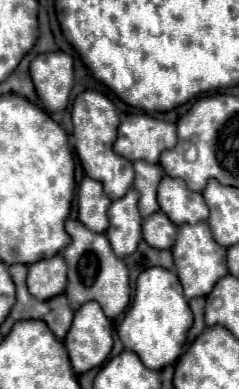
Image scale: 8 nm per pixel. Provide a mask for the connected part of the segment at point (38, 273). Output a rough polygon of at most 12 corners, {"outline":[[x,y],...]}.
{"outline":[[58,254],[28,266],[38,300],[64,292],[66,264]]}

